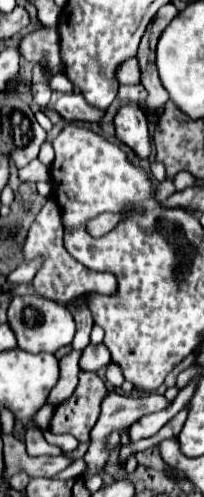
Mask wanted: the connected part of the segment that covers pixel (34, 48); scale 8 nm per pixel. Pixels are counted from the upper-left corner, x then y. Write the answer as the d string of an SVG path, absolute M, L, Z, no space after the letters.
M42 28L42 30L36 30L36 32L22 36L18 50L28 62L38 64L42 58L46 58L50 62L50 68L54 70L54 74L62 72L62 66L60 66L60 36L52 28Z

